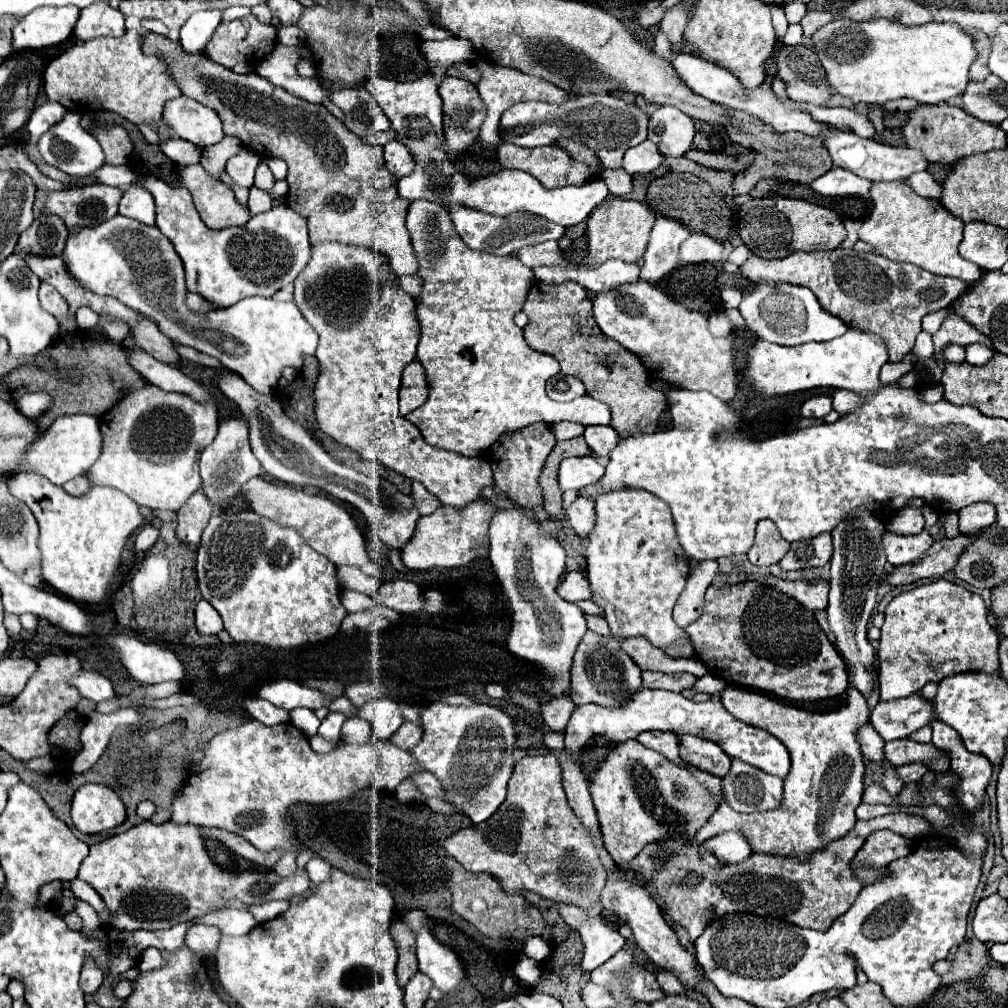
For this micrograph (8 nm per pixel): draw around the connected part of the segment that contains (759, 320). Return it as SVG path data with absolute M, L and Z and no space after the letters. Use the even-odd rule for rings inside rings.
M756 285L750 293L744 295L738 309L752 333L756 333L760 339L786 347L796 347L810 341L830 341L844 335L848 329L838 317L820 307L810 289L804 289L800 285Z

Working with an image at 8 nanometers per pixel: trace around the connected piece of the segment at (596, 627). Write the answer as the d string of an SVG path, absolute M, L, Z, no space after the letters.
M586 615L586 621L588 621L588 629L592 629L592 631L596 631L596 633L600 633L600 635L610 635L610 629L608 629L604 617Z

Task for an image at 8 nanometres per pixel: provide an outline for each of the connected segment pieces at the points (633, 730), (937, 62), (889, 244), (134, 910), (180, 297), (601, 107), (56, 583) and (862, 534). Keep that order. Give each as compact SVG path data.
M642 687L640 693L636 693L632 697L632 701L628 701L626 705L622 705L618 709L606 709L606 707L600 707L594 703L580 705L572 713L564 735L566 735L568 753L576 755L596 735L602 735L602 737L618 743L618 741L634 739L642 731L656 731L656 729L672 731L672 733L692 733L702 739L714 741L730 757L738 757L744 763L758 767L770 775L784 777L790 769L788 749L776 737L766 733L764 729L758 729L758 727L752 727L752 725L746 725L746 723L734 719L720 701L708 699L704 703L694 703L694 701L686 699L682 693L672 693L672 691L656 691L656 689Z
M852 19L826 23L812 35L812 45L830 87L840 95L850 97L854 103L886 103L900 97L910 97L918 103L944 103L964 93L970 81L970 65L976 61L974 41L968 33L884 33L884 29L872 29L872 21L856 23Z
M908 179L872 183L870 199L874 201L874 209L860 227L860 239L874 245L878 255L900 263L914 263L934 275L948 275L966 283L974 283L982 277L982 269L978 265L958 255L958 243L964 227L962 219L948 213L940 201L916 195Z
M144 821L126 833L92 845L90 855L80 865L78 879L96 889L110 911L108 925L118 931L170 929L225 908L230 900L256 905L272 899L290 899L310 889L306 869L298 869L294 877L280 877L274 869L262 873L224 869L212 863L196 825L172 825L170 821L162 825Z
M116 215L92 229L76 229L62 253L70 275L86 289L112 295L124 305L156 321L160 331L174 343L194 347L222 361L222 365L250 383L256 391L270 395L284 367L302 369L302 361L314 355L318 333L306 323L298 307L274 299L250 297L228 309L196 314L186 309L186 285L182 259L168 237L158 227L142 225L124 215Z
M580 95L570 97L564 105L550 105L540 101L516 103L500 117L500 141L516 143L520 147L552 145L558 137L574 137L596 151L606 169L622 167L624 153L646 139L648 115L636 105L628 105L612 95Z
M18 473L8 481L10 493L24 501L40 525L44 581L76 603L102 603L110 591L130 535L144 523L138 505L110 487L92 487L82 497L68 495L62 487L34 473Z
M856 509L832 531L834 555L830 561L830 601L828 601L828 621L830 629L836 635L836 649L850 663L850 683L864 695L874 691L876 677L874 673L874 647L866 639L866 627L876 607L876 589L880 585L886 557L882 549L884 523L874 513L866 509Z

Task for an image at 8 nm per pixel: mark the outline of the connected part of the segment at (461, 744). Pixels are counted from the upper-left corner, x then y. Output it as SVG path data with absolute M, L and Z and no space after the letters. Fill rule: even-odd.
M436 701L420 711L420 725L424 729L422 741L408 749L408 753L418 761L418 765L432 773L442 785L444 793L442 799L462 811L466 817L472 819L472 823L482 823L486 821L506 799L506 783L512 775L514 767L514 751L516 751L516 727L514 719L492 705L448 705L442 701Z

